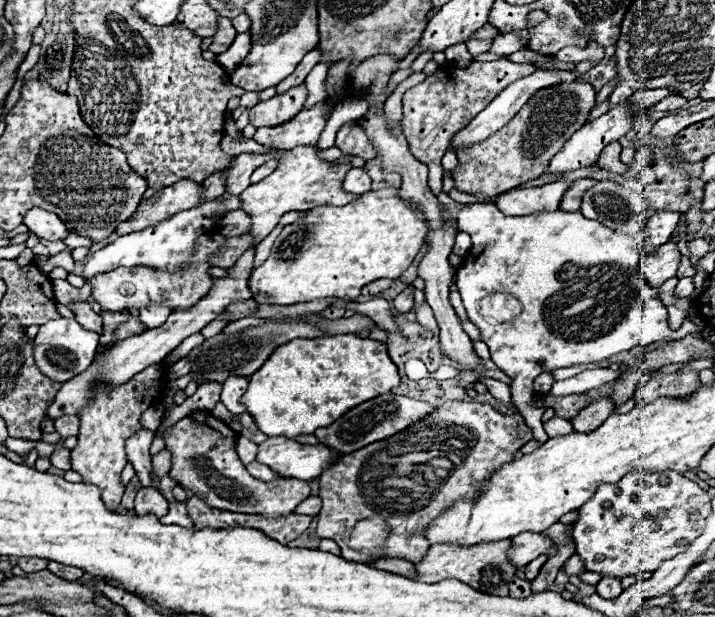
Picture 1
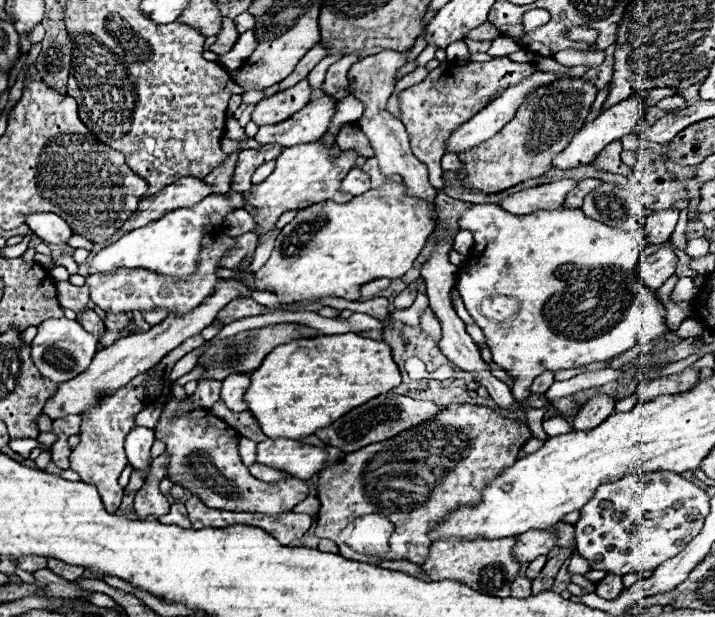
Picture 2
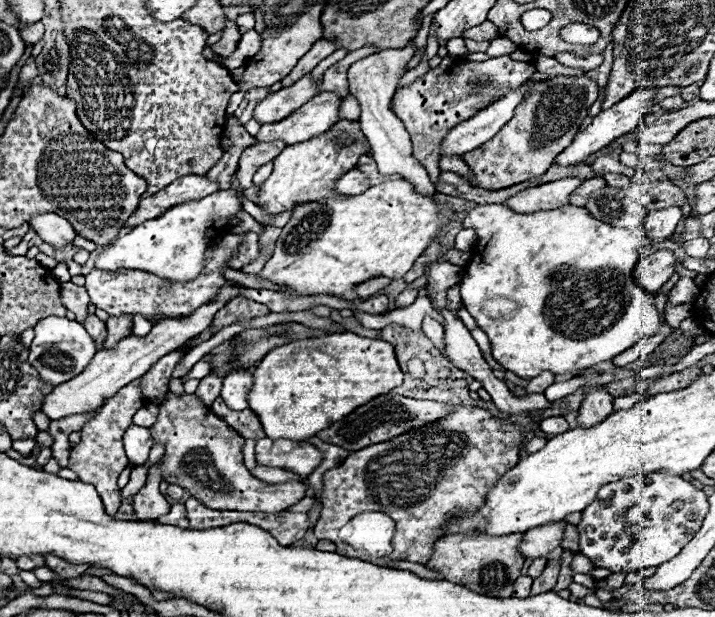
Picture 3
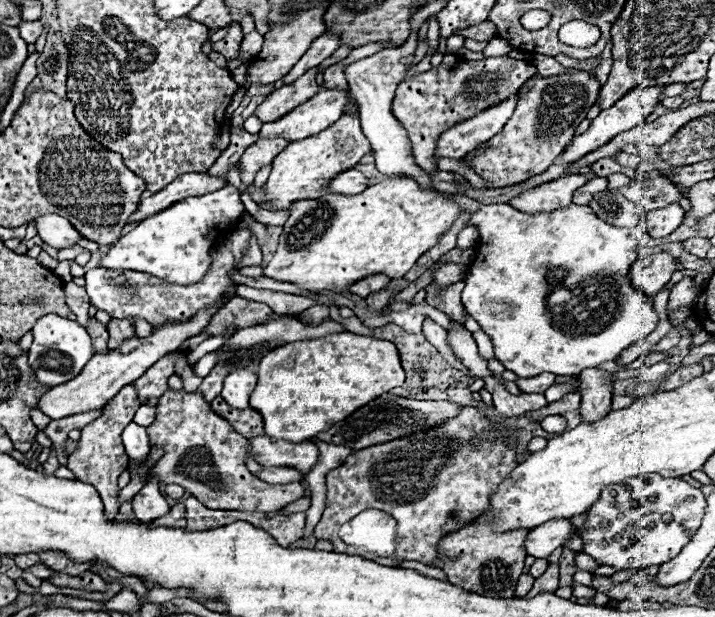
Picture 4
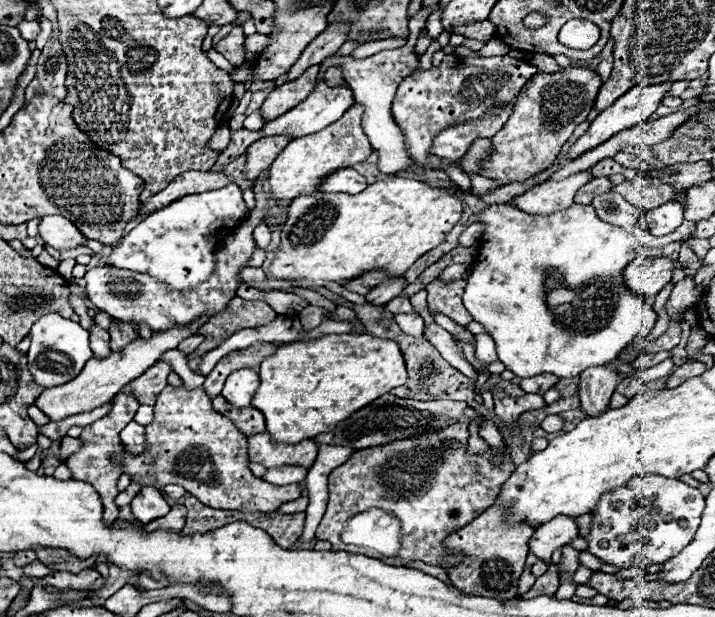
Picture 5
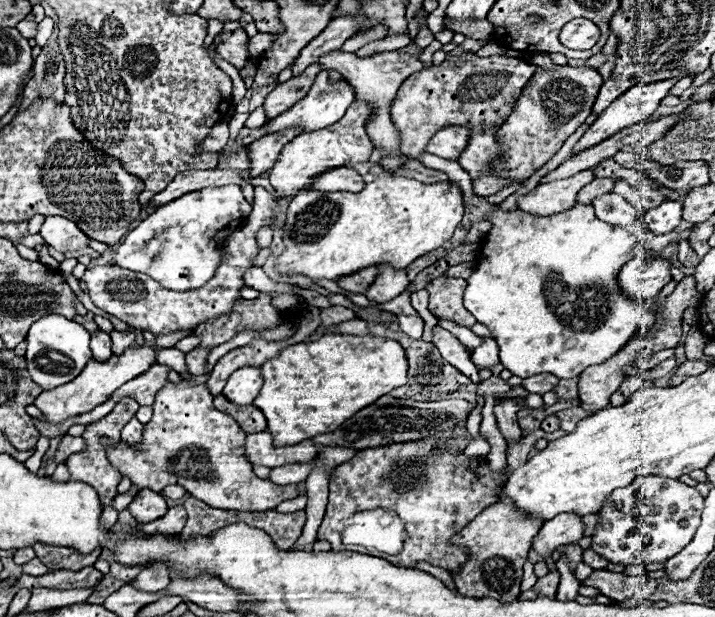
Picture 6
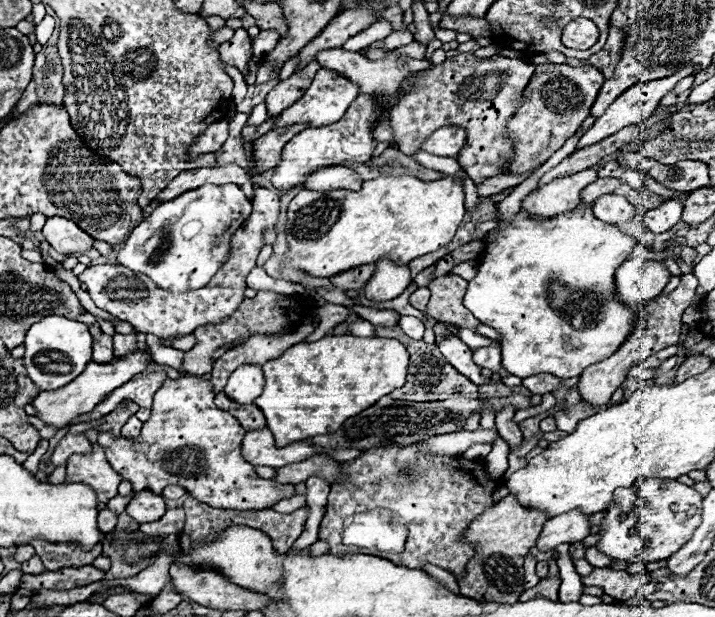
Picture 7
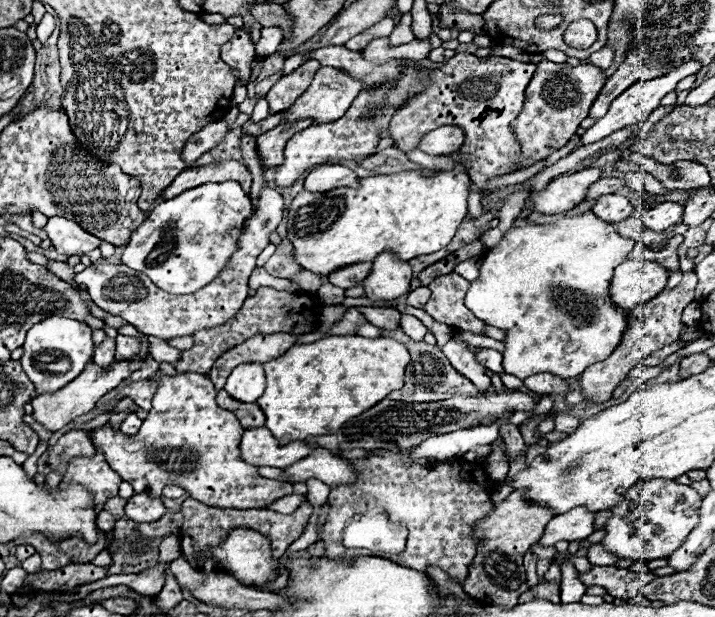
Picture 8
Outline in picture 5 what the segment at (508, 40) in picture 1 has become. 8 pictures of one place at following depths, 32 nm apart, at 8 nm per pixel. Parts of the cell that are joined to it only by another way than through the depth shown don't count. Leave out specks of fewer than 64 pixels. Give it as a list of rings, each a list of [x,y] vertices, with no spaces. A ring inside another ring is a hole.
[[[492,38],[478,54],[480,56],[500,56],[500,54],[508,54],[508,52],[510,52],[510,46],[506,42]]]

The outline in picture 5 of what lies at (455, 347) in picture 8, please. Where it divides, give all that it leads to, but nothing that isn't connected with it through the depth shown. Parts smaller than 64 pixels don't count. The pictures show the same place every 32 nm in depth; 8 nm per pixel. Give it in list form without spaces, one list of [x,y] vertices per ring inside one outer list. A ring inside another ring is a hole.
[[[434,322],[434,324],[426,324],[426,326],[424,326],[424,336],[428,338],[428,342],[430,342],[432,346],[436,346],[436,350],[442,354],[442,358],[444,358],[448,364],[452,364],[456,370],[460,370],[464,376],[468,376],[468,378],[472,378],[472,380],[478,378],[476,372],[472,370],[472,366],[460,356],[460,352],[458,352],[458,348],[456,348],[456,344],[454,344],[450,332],[446,332],[444,328],[440,328],[440,326]]]

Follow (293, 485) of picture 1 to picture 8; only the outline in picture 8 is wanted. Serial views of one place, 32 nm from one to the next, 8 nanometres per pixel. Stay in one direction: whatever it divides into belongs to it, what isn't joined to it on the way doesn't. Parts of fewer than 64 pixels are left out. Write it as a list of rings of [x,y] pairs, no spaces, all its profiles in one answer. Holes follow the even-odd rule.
[[[184,372],[178,376],[162,376],[152,398],[152,410],[136,436],[124,436],[112,428],[96,428],[92,430],[92,442],[104,452],[108,464],[122,476],[122,480],[132,484],[136,494],[150,492],[154,498],[160,498],[162,488],[174,484],[184,488],[192,498],[216,508],[264,508],[294,494],[292,484],[262,478],[252,464],[244,464],[244,460],[240,460],[240,436],[244,434],[244,428],[232,412],[216,406],[214,398],[214,384],[202,374]]]

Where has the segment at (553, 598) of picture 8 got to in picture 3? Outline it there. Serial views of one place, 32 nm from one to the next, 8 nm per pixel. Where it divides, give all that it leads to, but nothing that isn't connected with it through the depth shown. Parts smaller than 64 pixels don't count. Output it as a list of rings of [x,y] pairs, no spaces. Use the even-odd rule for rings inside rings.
[[[550,560],[544,568],[544,572],[534,580],[532,584],[532,592],[530,594],[540,594],[546,590],[552,590],[558,578],[558,570],[560,570],[560,560]]]

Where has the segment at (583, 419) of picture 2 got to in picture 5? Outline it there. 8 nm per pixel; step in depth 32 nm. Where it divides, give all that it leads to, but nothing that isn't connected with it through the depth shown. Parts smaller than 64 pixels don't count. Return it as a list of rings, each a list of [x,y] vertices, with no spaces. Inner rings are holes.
[[[604,366],[586,368],[580,374],[580,384],[578,384],[582,412],[586,416],[598,416],[600,412],[604,412],[604,408],[610,406],[612,392],[620,380],[622,378],[618,376],[618,370],[610,370]]]

